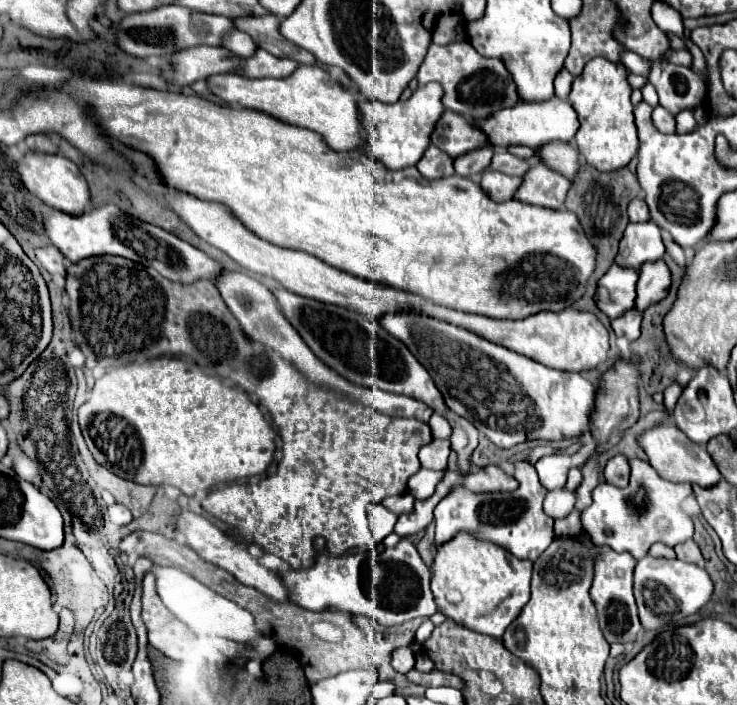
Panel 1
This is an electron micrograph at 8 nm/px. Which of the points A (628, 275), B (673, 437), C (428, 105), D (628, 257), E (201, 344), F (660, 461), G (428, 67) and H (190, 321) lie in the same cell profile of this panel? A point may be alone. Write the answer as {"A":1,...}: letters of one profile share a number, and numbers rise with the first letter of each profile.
{"A":1,"B":2,"C":3,"D":4,"E":5,"F":2,"G":6,"H":5}

